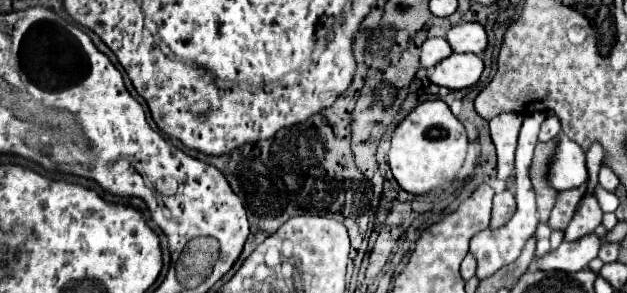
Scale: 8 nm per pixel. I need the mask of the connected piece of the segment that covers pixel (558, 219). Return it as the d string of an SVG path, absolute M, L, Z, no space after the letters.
M586 185L576 187L576 189L568 189L568 191L560 191L556 207L552 209L552 215L548 221L550 229L564 229L570 223L574 207L576 207L578 199L584 195L584 191L586 191Z

